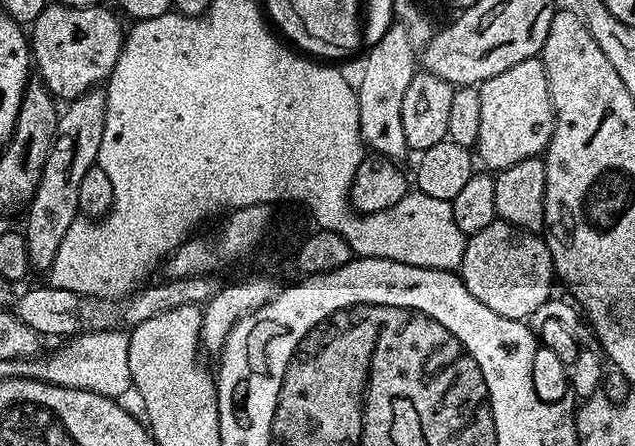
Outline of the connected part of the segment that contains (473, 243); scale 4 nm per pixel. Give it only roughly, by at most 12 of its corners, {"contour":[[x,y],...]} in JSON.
{"contour":[[501,221],[467,238],[460,278],[523,321],[556,283],[541,234]]}

